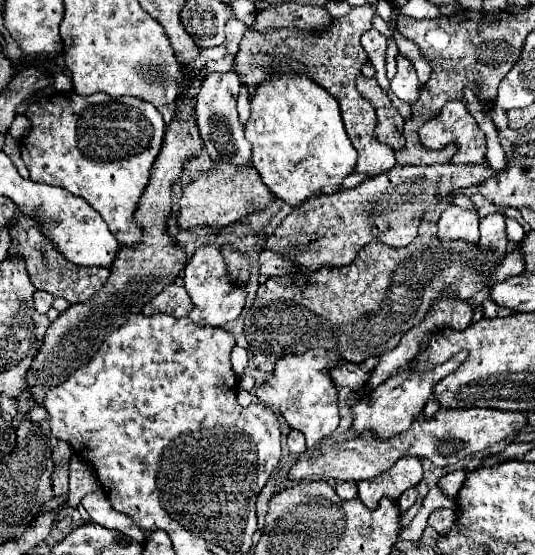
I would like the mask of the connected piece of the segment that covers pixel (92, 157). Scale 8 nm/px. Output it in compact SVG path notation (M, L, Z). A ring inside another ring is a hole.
M71 90L37 100L25 114L31 120L31 130L25 138L21 138L21 158L29 168L29 178L33 182L45 182L49 186L73 190L73 194L87 200L103 216L111 234L117 238L119 248L135 248L141 242L143 232L135 224L133 214L149 182L149 170L161 150L165 136L165 122L159 110L141 98L113 98L103 92L81 96Z

